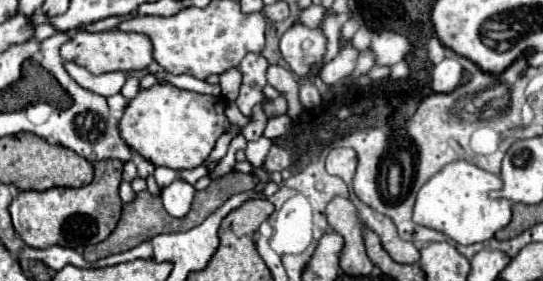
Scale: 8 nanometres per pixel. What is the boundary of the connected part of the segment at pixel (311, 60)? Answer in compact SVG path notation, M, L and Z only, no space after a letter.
M292 25L280 39L280 51L288 67L304 77L314 63L326 53L326 39L320 29L308 29L304 25Z

